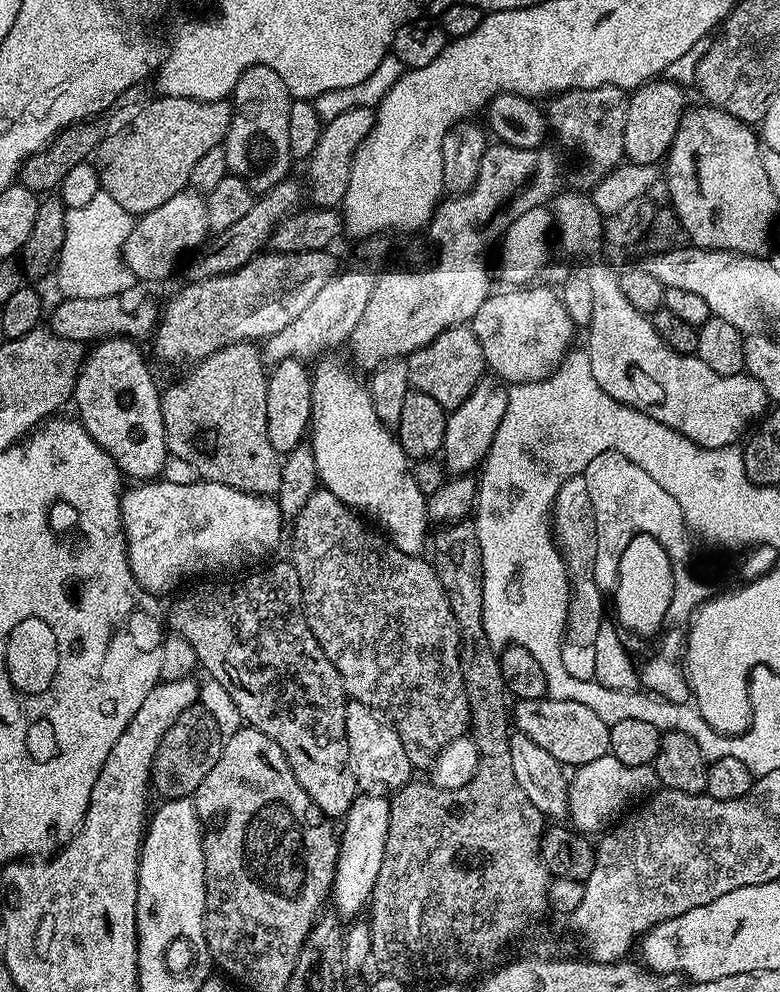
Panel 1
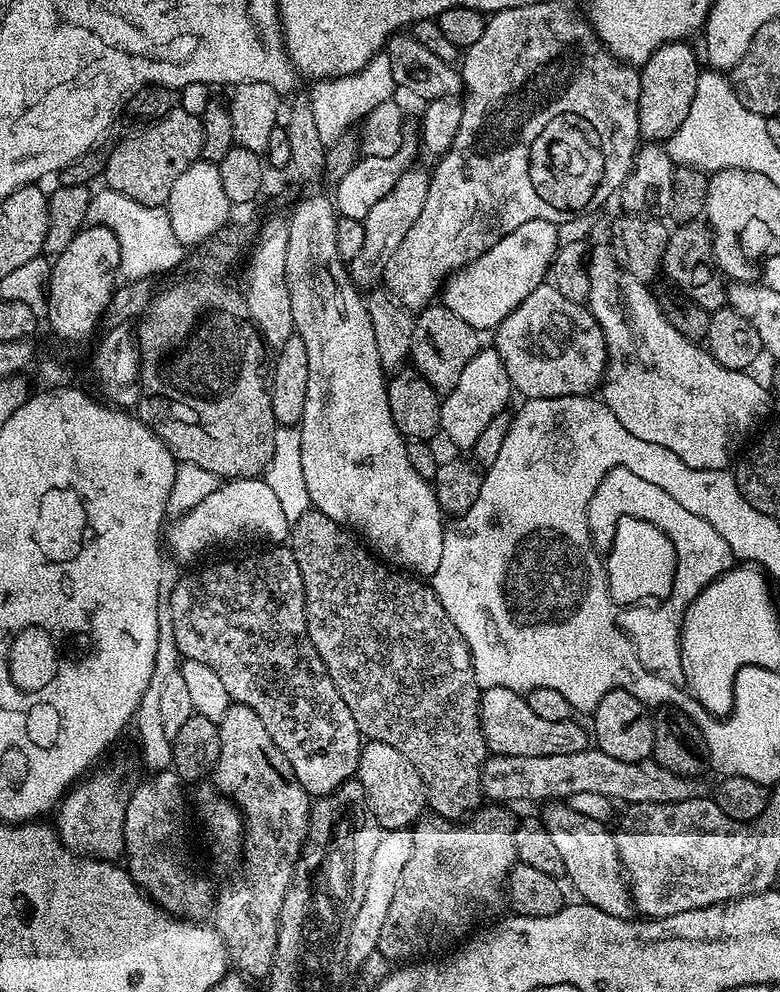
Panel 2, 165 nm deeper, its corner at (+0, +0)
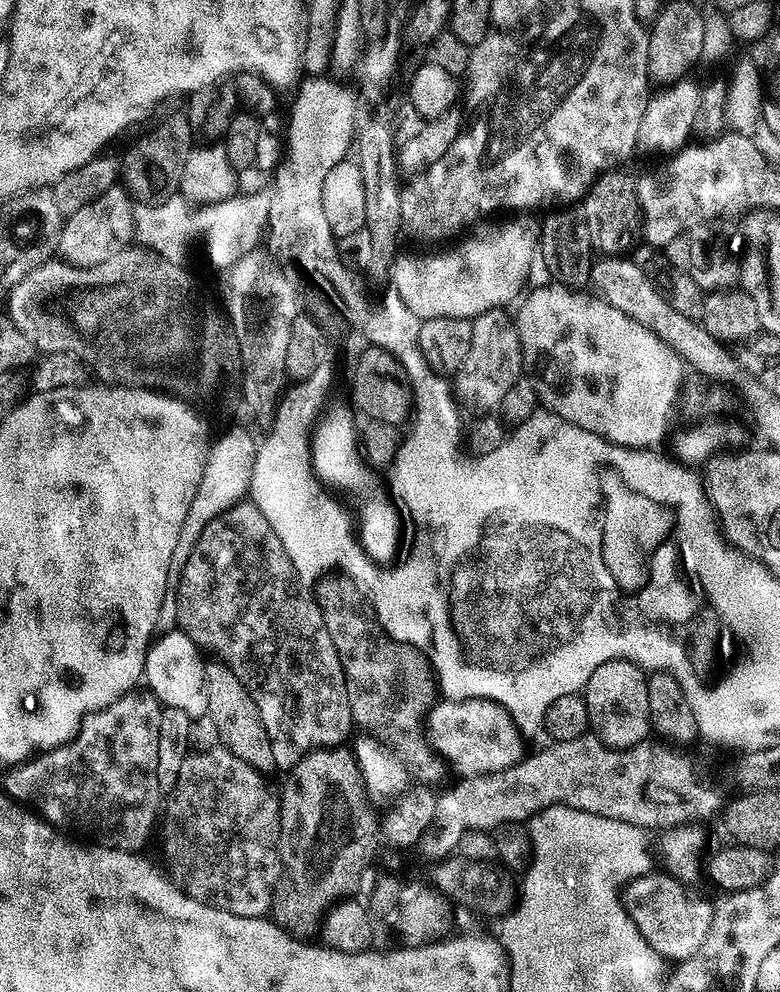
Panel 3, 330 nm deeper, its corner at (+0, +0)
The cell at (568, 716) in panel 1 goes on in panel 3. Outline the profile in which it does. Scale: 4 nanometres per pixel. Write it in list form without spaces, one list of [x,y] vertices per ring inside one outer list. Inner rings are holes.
[[[441,699],[433,705],[426,728],[436,751],[451,767],[453,764],[464,778],[506,770],[526,755],[524,740],[520,737],[522,729],[516,724],[511,713],[495,700]]]

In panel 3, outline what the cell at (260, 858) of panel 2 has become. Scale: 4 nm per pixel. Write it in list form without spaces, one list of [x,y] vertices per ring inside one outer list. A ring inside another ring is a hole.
[[[219,662],[209,663],[204,669],[204,680],[207,682],[208,710],[207,715],[218,722],[220,739],[223,747],[233,752],[242,762],[249,764],[261,774],[275,773],[277,771],[274,760],[274,750],[270,738],[266,734],[266,726],[262,722],[262,714],[248,693],[248,688],[225,664]]]

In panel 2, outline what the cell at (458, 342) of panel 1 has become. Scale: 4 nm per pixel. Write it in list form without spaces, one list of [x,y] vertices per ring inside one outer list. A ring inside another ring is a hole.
[[[433,302],[426,308],[419,309],[415,313],[412,325],[412,354],[410,357],[411,367],[434,386],[434,390],[441,394],[447,394],[458,386],[458,377],[462,375],[462,369],[466,362],[474,358],[482,347],[481,333],[470,322],[462,322],[458,314],[445,308],[443,303]]]

